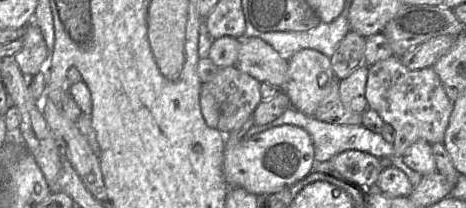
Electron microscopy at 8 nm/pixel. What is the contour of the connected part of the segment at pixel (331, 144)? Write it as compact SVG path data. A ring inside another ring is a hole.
M289 107L278 118L269 123L263 125L253 125L245 133L244 138L251 137L259 132L283 124L290 124L301 127L310 135L314 146L314 158L316 162L329 161L333 156L343 151L358 150L369 153L379 159L389 159L392 166L397 167L407 175L413 188L417 187L419 185L419 182L421 181L422 175L420 173L418 175L415 175L414 170L409 168L405 169L405 163L402 157L394 155L393 145L388 143L381 134L372 132L371 130L364 127L362 124L337 125L323 122L314 118L313 116L307 116L294 109L293 107Z

